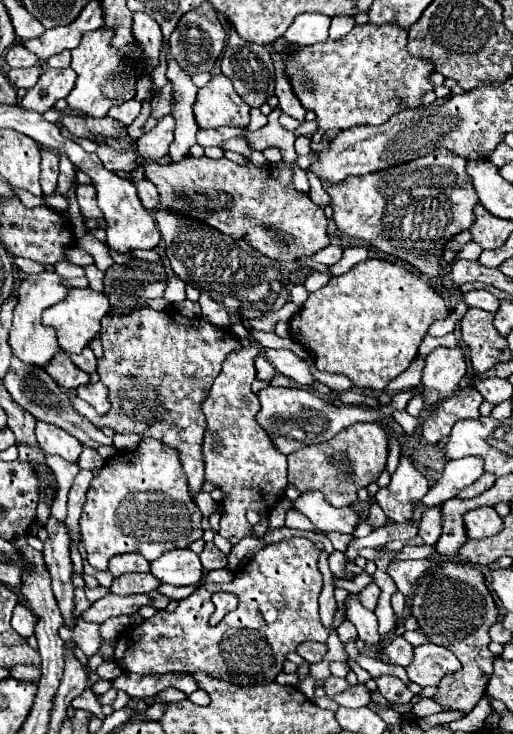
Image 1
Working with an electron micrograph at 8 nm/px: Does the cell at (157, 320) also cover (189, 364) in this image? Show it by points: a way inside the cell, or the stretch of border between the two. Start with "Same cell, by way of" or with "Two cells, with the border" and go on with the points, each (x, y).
Same cell, by way of (162, 351)

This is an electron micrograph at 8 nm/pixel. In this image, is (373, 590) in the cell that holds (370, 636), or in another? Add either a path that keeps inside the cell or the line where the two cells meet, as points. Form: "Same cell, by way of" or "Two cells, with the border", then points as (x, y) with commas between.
Two cells, with the border (358, 595), (359, 603), (361, 603), (361, 605), (363, 605), (365, 609), (373, 611)

